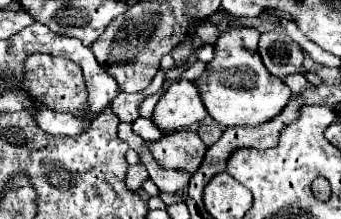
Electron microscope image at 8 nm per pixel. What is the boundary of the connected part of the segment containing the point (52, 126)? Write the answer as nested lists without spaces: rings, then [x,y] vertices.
[[[43,107],[37,111],[37,123],[43,131],[51,135],[71,135],[71,137],[87,127],[87,121],[75,119],[69,113],[53,113]]]

